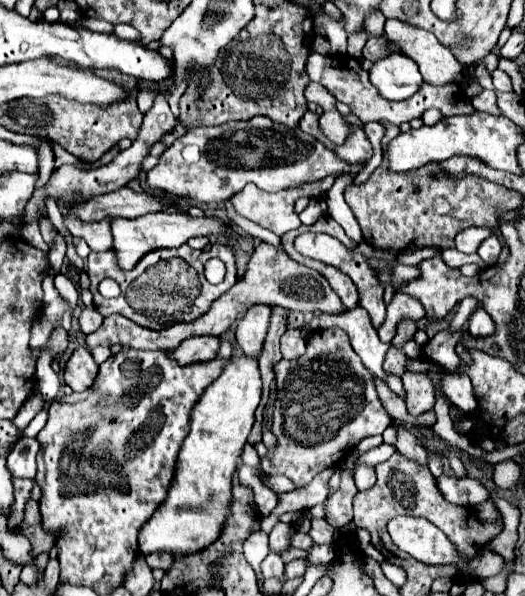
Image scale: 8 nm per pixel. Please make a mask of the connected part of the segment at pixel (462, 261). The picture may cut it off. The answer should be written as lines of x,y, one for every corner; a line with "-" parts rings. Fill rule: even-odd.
456,248
446,249
441,252
443,261
452,268
460,268
467,263
475,263
480,266
481,269
486,267
486,264
480,259
477,253
464,254
459,252

